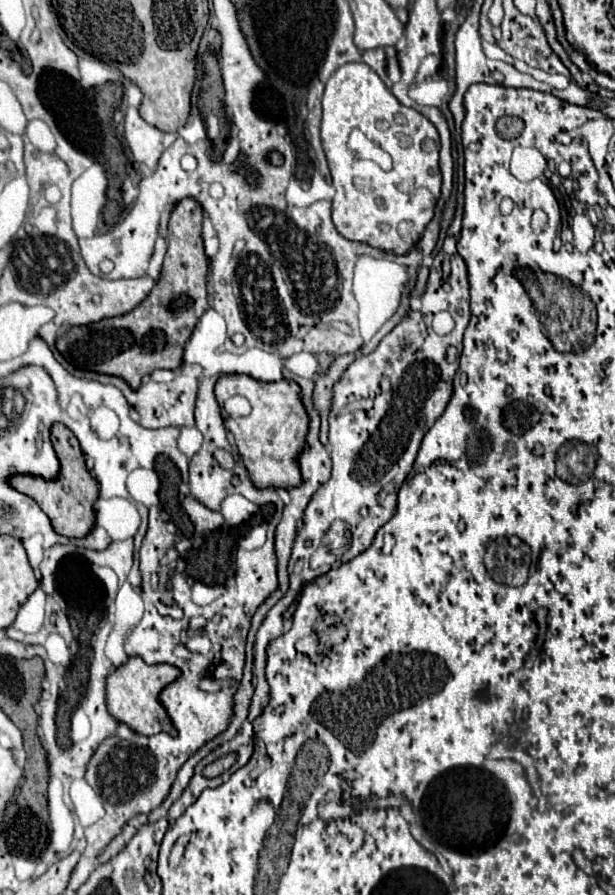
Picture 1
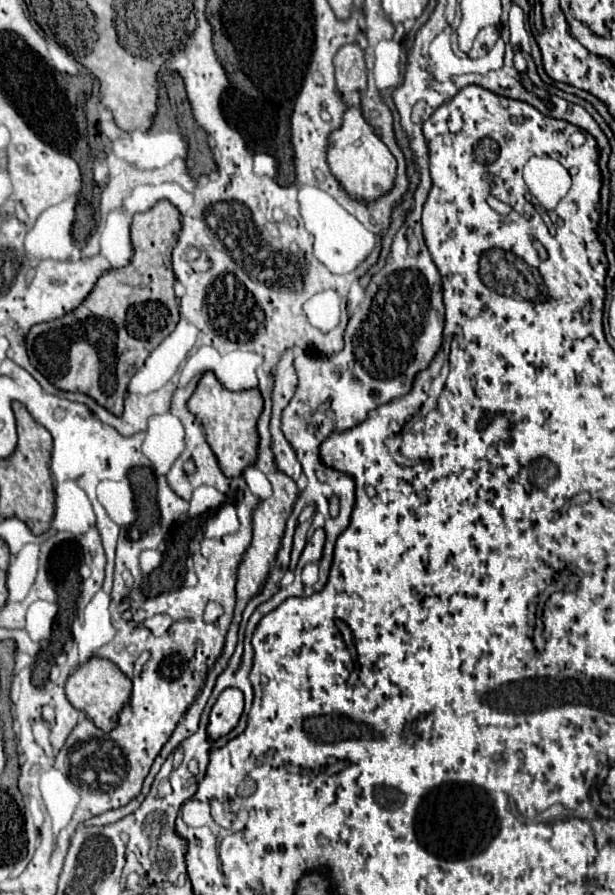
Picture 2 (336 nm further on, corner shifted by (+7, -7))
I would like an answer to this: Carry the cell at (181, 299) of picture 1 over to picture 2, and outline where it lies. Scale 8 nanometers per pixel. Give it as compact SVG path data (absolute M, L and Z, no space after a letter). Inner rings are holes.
M158 201L150 211L136 213L132 221L132 245L134 257L128 267L112 269L106 277L100 277L98 285L92 289L90 297L72 313L50 321L34 325L26 337L30 363L58 389L82 391L94 397L110 413L120 415L124 411L124 397L132 375L144 365L148 355L174 331L180 321L178 301L174 295L174 271L170 265L170 251L178 241L180 233L180 213L170 201Z

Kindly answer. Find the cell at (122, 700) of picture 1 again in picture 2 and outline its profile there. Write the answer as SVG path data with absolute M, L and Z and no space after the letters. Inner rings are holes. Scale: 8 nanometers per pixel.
M92 657L88 663L78 665L66 683L68 701L76 709L84 711L94 721L94 725L98 725L98 729L102 729L104 733L110 733L118 725L118 713L122 711L122 707L130 703L130 693L132 681L118 669L118 665L100 657Z

